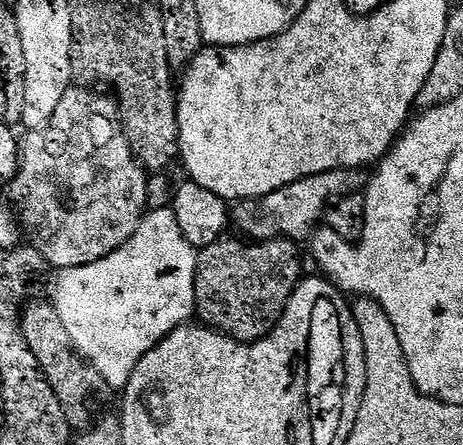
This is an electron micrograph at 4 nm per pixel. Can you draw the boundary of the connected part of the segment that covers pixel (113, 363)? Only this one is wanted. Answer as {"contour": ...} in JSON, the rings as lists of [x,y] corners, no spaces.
{"contour":[[[154,209],[146,213],[133,238],[109,257],[89,266],[60,271],[56,275],[58,278],[53,286],[51,303],[64,326],[68,327],[77,354],[93,368],[105,386],[114,386],[117,392],[121,392],[139,362],[173,330],[180,329],[194,317],[198,273],[198,251],[183,236],[172,209]]]}

